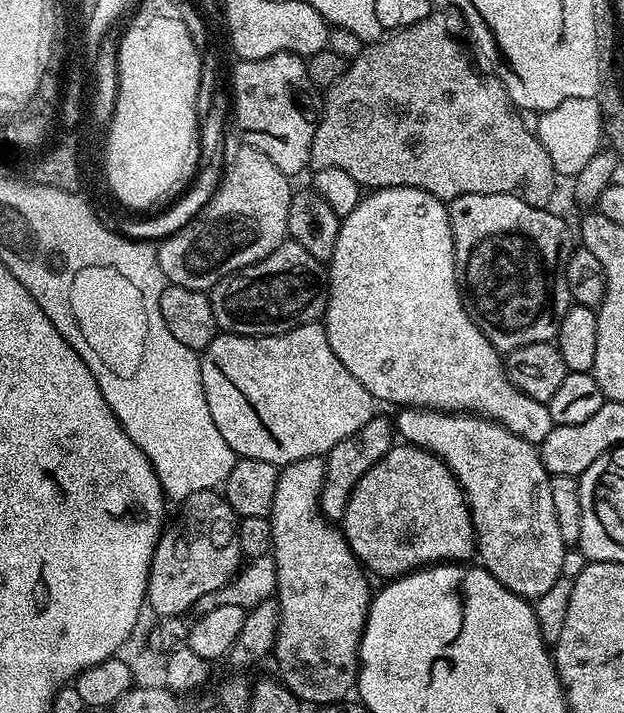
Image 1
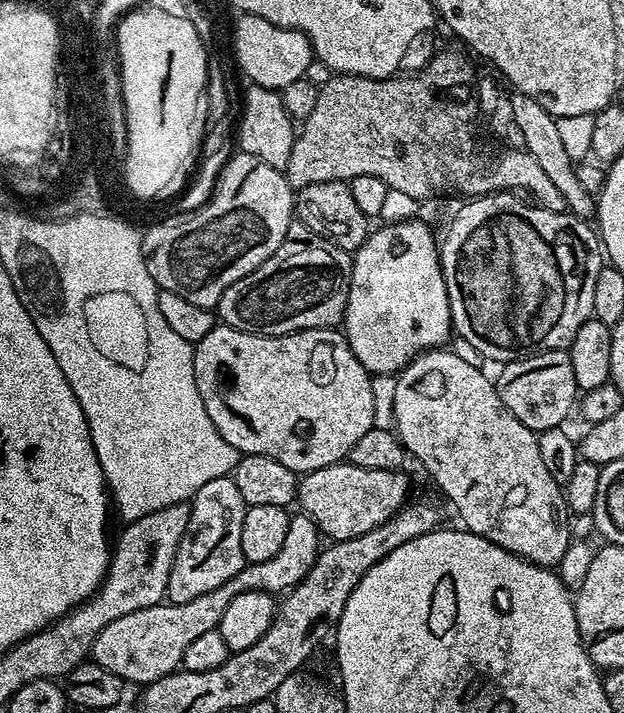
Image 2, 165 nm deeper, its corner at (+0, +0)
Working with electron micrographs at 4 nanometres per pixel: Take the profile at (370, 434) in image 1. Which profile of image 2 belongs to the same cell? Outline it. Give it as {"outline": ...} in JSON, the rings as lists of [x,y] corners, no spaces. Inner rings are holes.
{"outline":[[[293,515],[290,526],[286,529],[286,539],[282,541],[282,546],[278,549],[278,554],[274,554],[274,558],[267,562],[245,563],[244,569],[234,574],[230,582],[222,582],[218,590],[210,590],[210,594],[202,594],[190,602],[161,602],[146,610],[134,610],[134,614],[114,618],[110,626],[106,626],[96,635],[90,649],[91,659],[98,666],[102,666],[102,670],[118,674],[118,678],[129,685],[153,684],[158,678],[177,671],[183,665],[187,648],[199,636],[219,629],[222,614],[226,614],[226,606],[230,606],[230,602],[238,598],[238,594],[284,594],[300,584],[321,554],[320,540],[322,541],[320,528],[310,516]]]}

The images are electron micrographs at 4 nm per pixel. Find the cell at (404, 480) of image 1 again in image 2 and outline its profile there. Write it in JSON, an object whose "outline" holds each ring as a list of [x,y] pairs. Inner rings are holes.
{"outline":[[[347,462],[303,473],[298,484],[298,504],[329,541],[358,538],[374,526],[382,526],[409,499],[405,473],[390,468],[363,468]]]}

